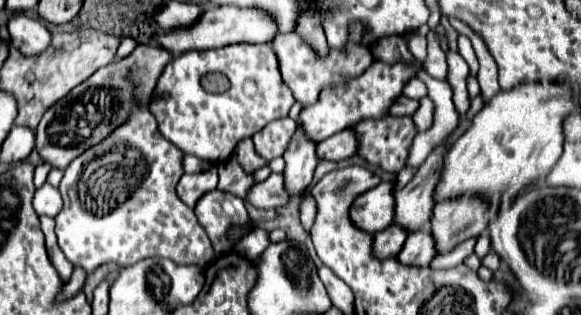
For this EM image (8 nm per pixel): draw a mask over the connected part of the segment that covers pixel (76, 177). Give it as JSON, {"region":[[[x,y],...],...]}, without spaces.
{"region":[[[150,96],[148,102],[142,104],[136,98],[130,108],[128,120],[122,126],[118,126],[106,140],[80,154],[64,170],[64,178],[60,184],[64,208],[56,216],[56,236],[66,258],[74,266],[82,266],[88,274],[106,262],[114,262],[118,266],[130,266],[150,256],[168,258],[176,264],[196,264],[196,266],[208,266],[208,262],[214,260],[212,242],[200,228],[194,210],[188,208],[176,196],[176,184],[184,174],[182,168],[184,152],[160,134],[156,118],[148,108],[152,100],[154,96]]]}

